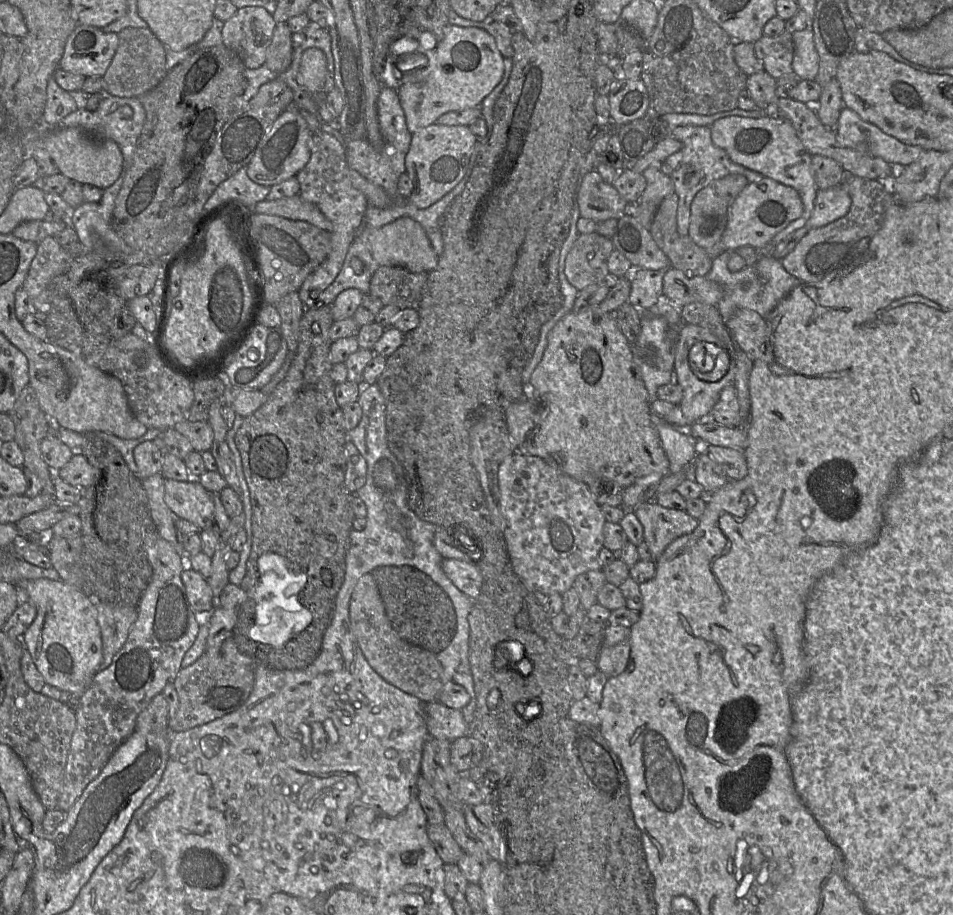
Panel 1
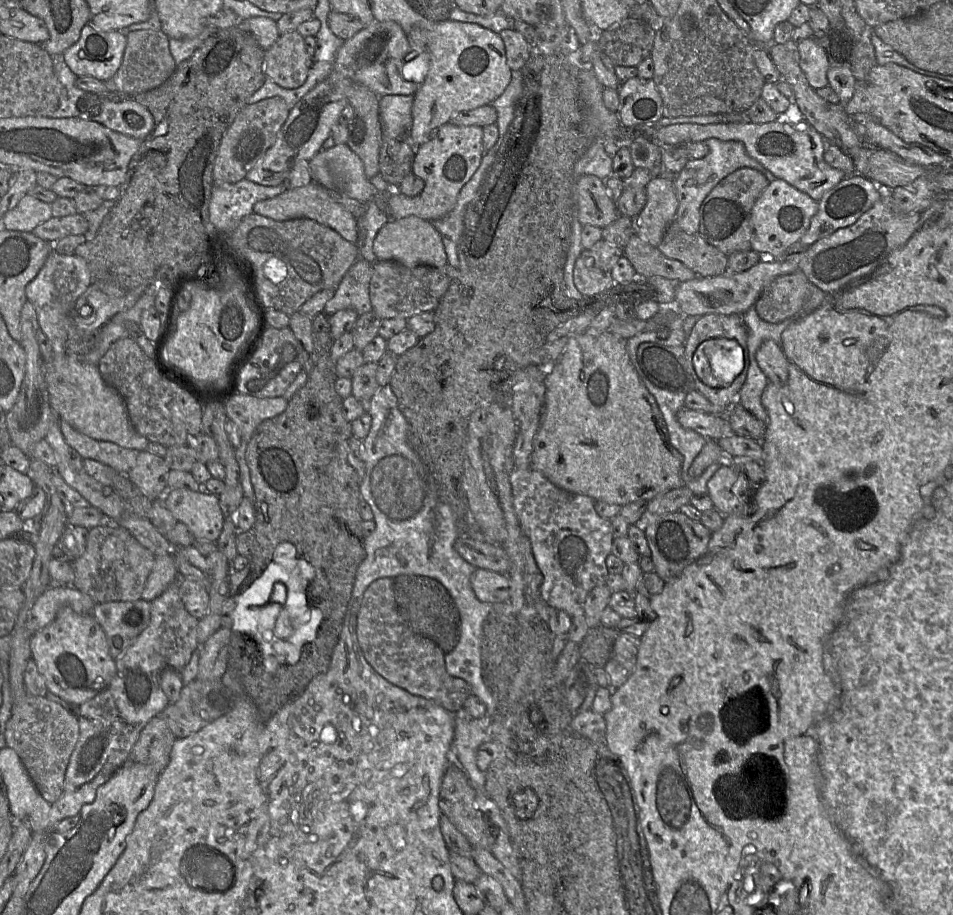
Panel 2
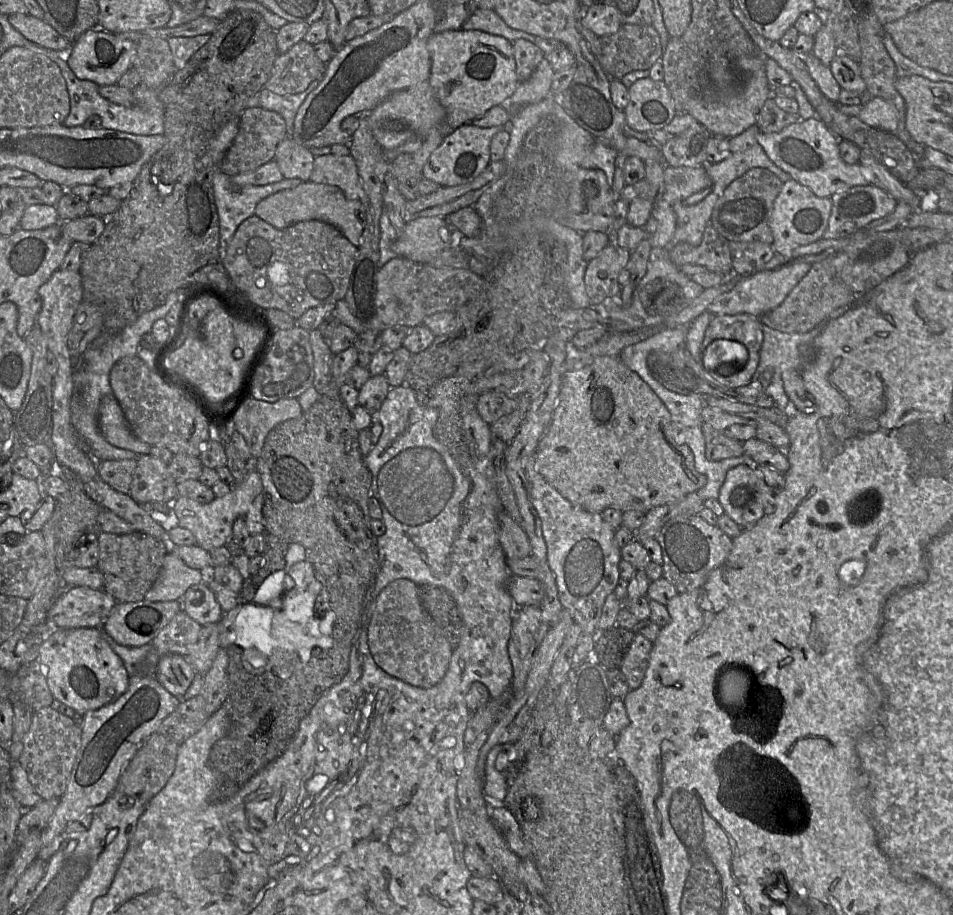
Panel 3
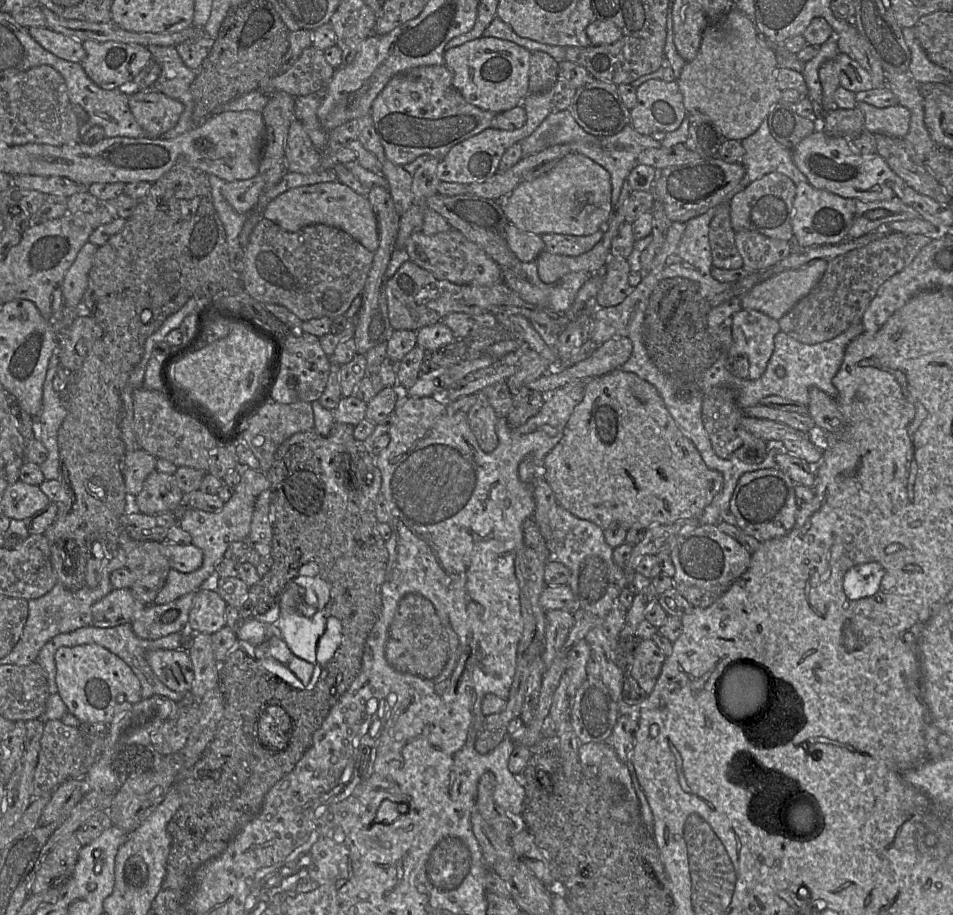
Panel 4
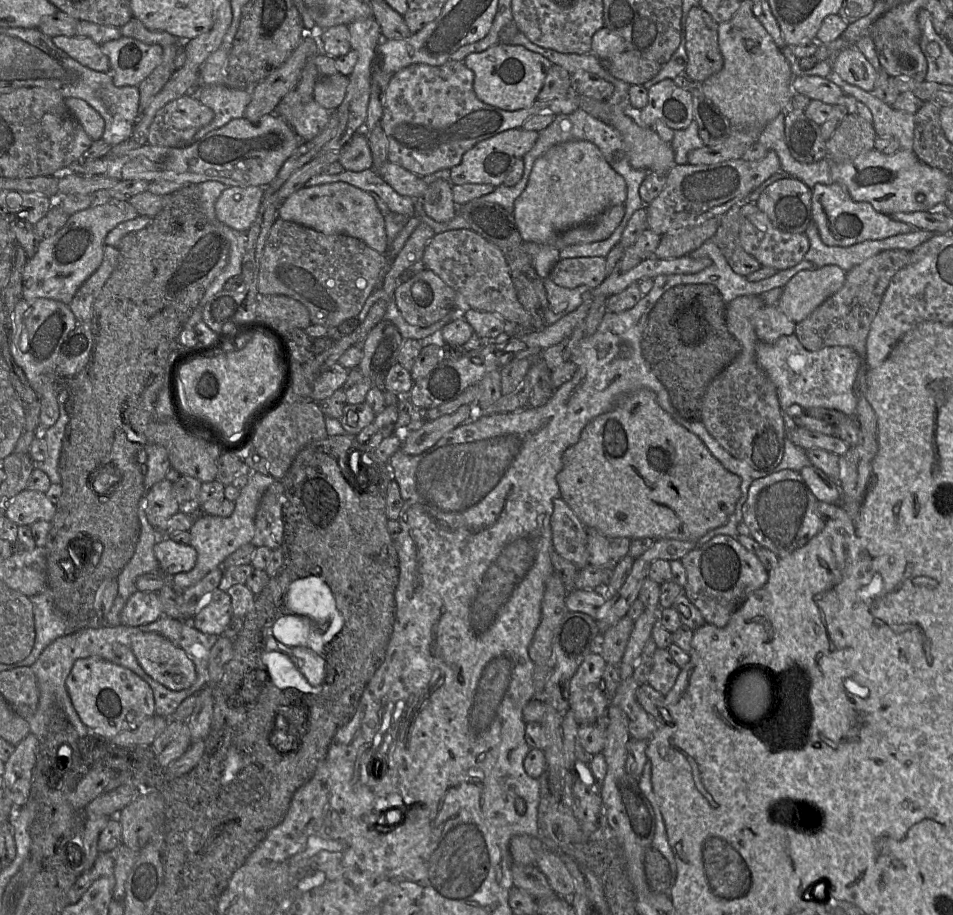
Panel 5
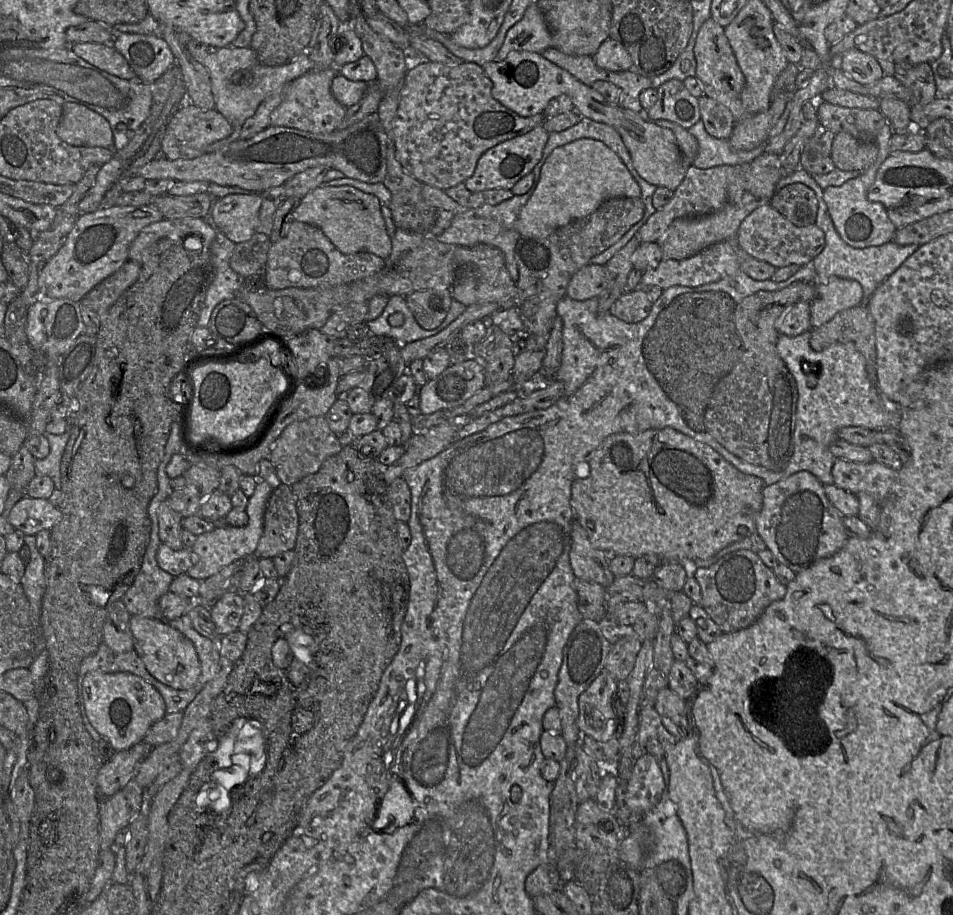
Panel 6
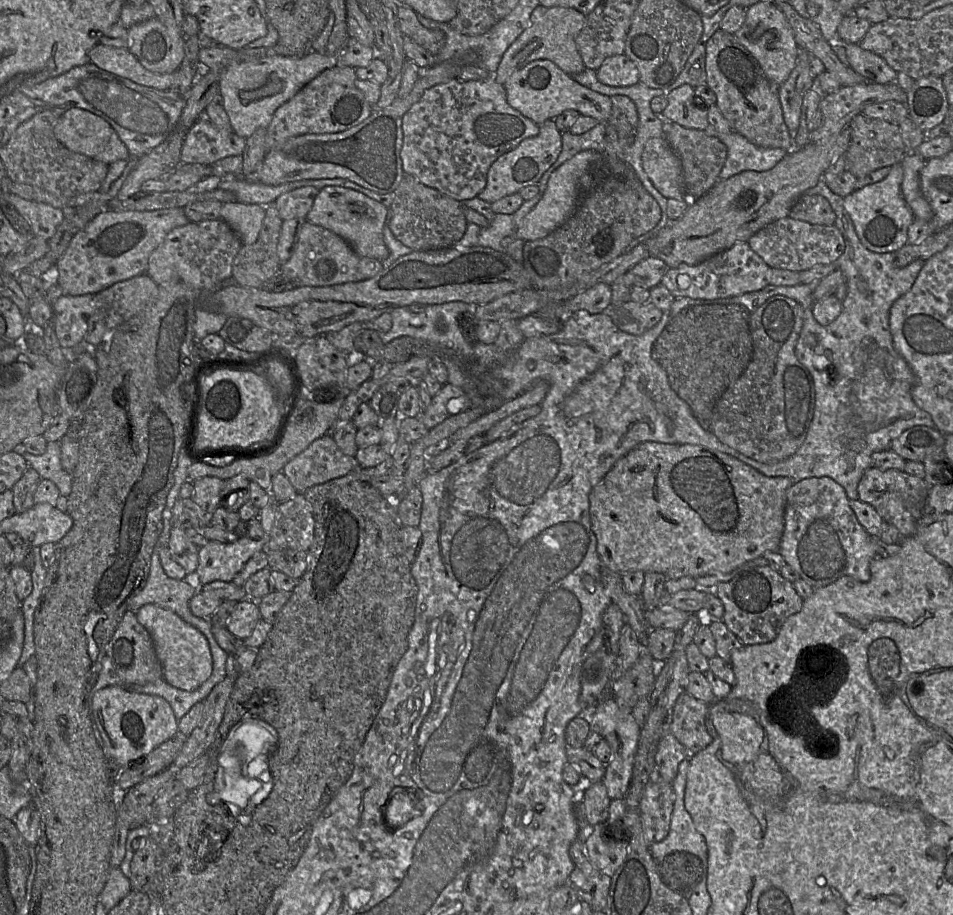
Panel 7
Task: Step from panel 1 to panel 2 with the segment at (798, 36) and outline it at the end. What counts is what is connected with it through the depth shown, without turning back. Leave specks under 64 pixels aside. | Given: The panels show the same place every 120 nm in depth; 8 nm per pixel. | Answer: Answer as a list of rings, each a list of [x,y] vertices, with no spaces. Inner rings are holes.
[[[811,37],[802,40],[797,46],[799,65],[811,87],[818,89],[828,86],[827,72],[830,65],[827,54],[819,41]]]

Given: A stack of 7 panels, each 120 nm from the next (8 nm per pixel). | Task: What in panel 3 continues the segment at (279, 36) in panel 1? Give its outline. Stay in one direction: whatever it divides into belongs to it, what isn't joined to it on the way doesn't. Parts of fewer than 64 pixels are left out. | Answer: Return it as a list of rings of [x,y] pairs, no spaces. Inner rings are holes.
[[[302,40],[277,56],[264,87],[279,95],[298,94],[313,81],[322,80],[326,68],[327,63],[317,57],[313,45]]]

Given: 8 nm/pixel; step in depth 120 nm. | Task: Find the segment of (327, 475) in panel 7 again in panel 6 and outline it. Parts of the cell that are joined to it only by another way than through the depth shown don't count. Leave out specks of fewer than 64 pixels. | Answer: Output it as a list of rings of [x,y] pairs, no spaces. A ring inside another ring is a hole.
[[[324,416],[296,421],[287,426],[274,442],[269,460],[283,484],[292,486],[304,477],[316,473],[323,462],[342,449],[336,434],[330,429]]]

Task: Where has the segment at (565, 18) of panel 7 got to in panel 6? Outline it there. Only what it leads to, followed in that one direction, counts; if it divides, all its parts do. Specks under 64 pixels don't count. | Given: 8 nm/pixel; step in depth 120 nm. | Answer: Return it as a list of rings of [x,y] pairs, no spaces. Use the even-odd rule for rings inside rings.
[[[531,4],[523,18],[512,26],[494,61],[504,60],[512,52],[542,53],[551,47],[551,34],[537,5]]]

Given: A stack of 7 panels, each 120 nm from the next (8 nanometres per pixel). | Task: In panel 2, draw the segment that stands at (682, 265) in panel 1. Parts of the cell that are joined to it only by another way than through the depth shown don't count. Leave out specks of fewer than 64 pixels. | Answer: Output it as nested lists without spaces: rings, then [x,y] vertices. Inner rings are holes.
[[[672,222],[658,245],[660,252],[683,263],[699,277],[724,275],[728,270],[728,256],[707,243],[698,234],[687,234]]]

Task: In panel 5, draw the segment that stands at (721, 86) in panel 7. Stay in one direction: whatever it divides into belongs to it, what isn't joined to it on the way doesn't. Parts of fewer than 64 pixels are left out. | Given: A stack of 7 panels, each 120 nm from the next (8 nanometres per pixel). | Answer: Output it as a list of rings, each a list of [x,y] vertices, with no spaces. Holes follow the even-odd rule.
[[[700,6],[690,9],[685,20],[686,75],[698,85],[721,71],[724,59],[718,44],[718,24]]]

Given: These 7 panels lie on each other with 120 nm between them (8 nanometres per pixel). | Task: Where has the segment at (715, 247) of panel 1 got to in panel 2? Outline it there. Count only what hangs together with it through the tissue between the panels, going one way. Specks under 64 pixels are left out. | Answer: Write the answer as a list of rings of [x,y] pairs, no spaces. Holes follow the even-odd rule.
[[[748,167],[727,175],[702,202],[697,234],[727,256],[735,251],[750,250],[753,237],[751,210],[769,183],[761,172]]]

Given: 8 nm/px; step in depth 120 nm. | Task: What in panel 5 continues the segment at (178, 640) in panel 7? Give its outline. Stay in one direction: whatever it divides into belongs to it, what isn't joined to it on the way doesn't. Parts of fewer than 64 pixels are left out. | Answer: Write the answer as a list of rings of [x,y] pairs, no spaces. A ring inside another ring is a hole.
[[[148,631],[133,633],[131,647],[143,669],[171,690],[189,688],[197,679],[187,653],[164,636]]]

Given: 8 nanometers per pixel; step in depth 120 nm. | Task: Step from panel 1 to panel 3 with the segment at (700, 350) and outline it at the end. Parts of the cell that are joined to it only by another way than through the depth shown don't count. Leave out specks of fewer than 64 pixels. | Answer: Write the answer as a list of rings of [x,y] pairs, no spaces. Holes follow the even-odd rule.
[[[719,339],[711,342],[702,354],[702,364],[705,370],[714,371],[723,364],[720,375],[730,376],[731,370],[734,373],[741,371],[748,360],[747,348],[740,342],[726,339]],[[726,363],[732,366],[726,369]]]

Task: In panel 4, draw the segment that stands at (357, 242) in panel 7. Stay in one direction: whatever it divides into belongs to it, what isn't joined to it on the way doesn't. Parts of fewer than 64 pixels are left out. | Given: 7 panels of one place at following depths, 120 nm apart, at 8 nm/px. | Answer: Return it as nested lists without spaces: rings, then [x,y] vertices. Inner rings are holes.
[[[339,181],[290,189],[267,203],[263,217],[288,232],[296,232],[308,225],[324,224],[345,231],[371,252],[379,246],[377,218],[369,200]]]

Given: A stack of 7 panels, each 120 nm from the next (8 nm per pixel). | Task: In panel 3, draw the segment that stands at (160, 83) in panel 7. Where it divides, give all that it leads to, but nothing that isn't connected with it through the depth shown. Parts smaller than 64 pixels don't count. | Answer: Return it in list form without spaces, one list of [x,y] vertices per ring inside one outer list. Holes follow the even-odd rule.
[[[12,14],[8,15],[8,20],[26,39],[42,47],[62,53],[67,53],[72,47],[72,44],[44,19],[30,14]]]

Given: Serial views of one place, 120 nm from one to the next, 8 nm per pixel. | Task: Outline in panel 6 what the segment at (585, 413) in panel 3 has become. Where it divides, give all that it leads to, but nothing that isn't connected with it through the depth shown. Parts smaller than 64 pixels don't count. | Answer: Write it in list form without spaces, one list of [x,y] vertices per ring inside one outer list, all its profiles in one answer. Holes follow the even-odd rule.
[[[671,427],[646,430],[639,433],[620,432],[608,436],[601,445],[586,458],[588,475],[577,478],[571,488],[570,504],[576,520],[586,531],[592,545],[608,555],[627,555],[636,559],[645,554],[656,554],[668,562],[691,563],[716,556],[731,544],[750,538],[756,533],[755,520],[763,504],[763,489],[767,486],[756,476],[744,474],[726,461],[707,444],[696,441]]]

